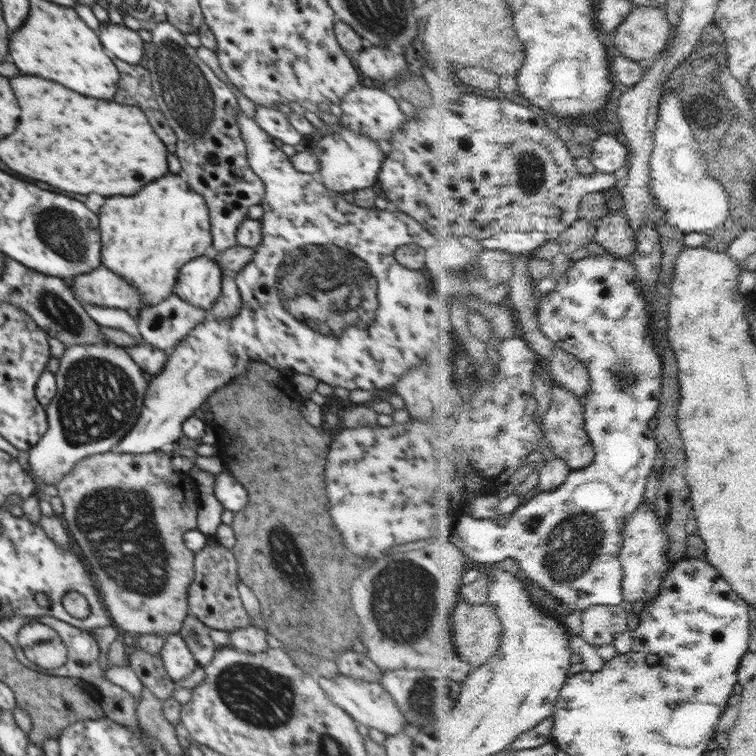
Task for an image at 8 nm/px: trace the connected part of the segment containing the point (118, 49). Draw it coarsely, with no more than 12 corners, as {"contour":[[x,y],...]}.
{"contour":[[102,23],[100,42],[114,57],[138,65],[142,38],[125,25]]}

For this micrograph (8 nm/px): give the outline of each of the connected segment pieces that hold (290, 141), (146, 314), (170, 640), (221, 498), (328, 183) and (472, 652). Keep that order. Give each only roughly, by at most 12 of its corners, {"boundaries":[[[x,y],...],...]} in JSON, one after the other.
{"boundaries":[[[256,107],[255,121],[271,137],[292,147],[303,135],[277,109]],[[176,294],[136,314],[141,337],[171,350],[209,312]],[[178,633],[159,654],[169,677],[181,684],[200,664]],[[228,471],[216,475],[214,496],[232,513],[248,505],[247,488]],[[339,125],[312,154],[340,193],[376,187],[384,160],[372,138]],[[461,600],[453,618],[460,656],[474,668],[504,643],[495,608]]]}

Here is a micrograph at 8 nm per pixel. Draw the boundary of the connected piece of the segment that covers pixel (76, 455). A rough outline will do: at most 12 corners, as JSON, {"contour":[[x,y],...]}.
{"contour":[[67,347],[34,483],[117,447],[149,383],[126,347]]}

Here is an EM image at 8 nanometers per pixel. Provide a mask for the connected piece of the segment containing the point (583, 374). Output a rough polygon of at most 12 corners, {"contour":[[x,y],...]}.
{"contour":[[557,346],[549,378],[586,398],[593,389],[589,366]]}

